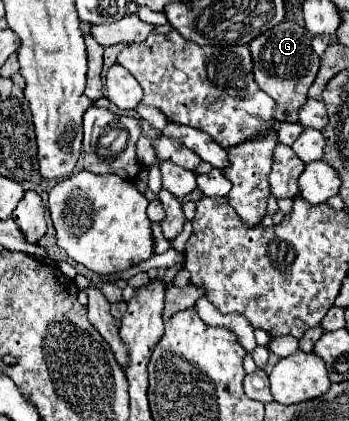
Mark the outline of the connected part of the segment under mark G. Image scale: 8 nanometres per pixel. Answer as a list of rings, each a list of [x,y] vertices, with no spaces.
[[[281,21],[277,27],[265,31],[249,45],[253,55],[253,75],[261,91],[277,101],[279,121],[299,121],[299,109],[307,101],[307,89],[319,71],[319,55],[311,47],[311,37],[295,21]]]

